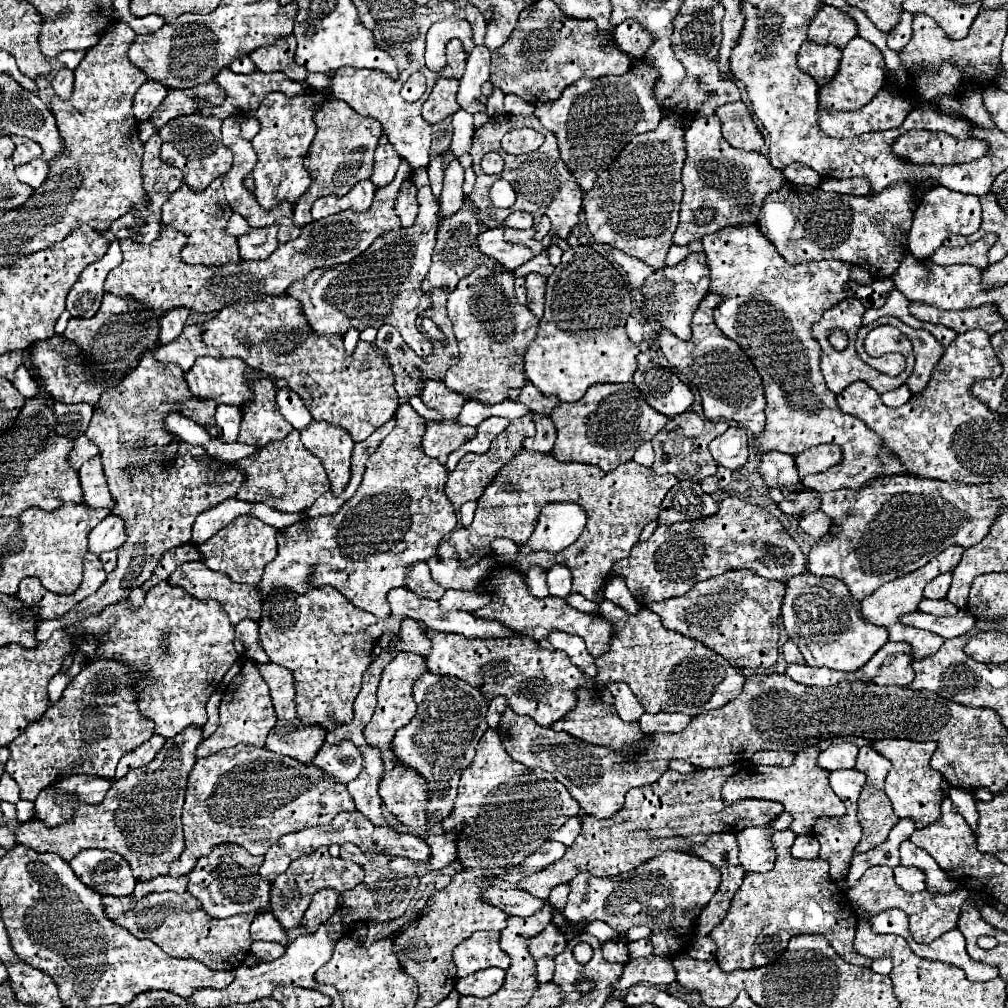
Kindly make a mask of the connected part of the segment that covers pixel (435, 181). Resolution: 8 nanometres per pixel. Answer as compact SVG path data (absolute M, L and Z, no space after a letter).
M437 156L435 160L431 160L431 164L429 164L429 180L431 180L431 190L433 190L435 198L440 196L441 193L444 169L445 162L443 162L443 156Z

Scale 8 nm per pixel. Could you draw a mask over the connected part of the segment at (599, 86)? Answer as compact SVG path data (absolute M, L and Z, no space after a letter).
M637 60L637 66L631 66L623 76L577 80L557 100L537 106L535 116L557 136L561 160L583 190L593 188L597 174L615 160L635 134L655 130L663 118L653 98L653 68L645 60Z

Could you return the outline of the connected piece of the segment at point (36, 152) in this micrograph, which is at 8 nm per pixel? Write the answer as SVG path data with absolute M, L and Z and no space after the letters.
M27 140L27 142L23 142L23 144L19 144L19 146L15 148L15 152L13 152L13 162L15 162L15 164L29 162L29 160L41 156L41 152L43 152L43 150L41 150L41 146L39 146L37 142Z

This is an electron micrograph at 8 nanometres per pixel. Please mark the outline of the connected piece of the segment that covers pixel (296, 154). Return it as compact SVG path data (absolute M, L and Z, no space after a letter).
M305 88L305 92L289 98L283 92L269 92L255 110L261 130L251 140L259 156L251 174L255 180L255 196L263 208L273 208L275 200L297 202L297 198L301 198L301 194L311 186L311 174L305 170L303 162L317 134L315 114L323 108L327 98L329 92L317 88Z

